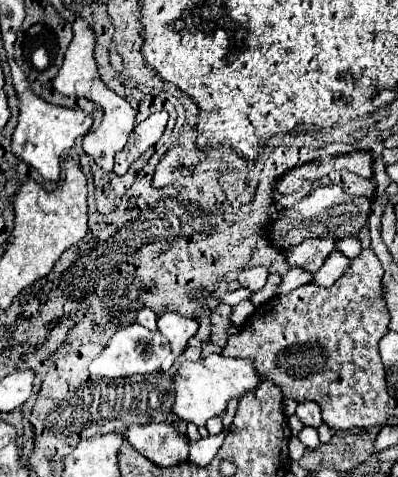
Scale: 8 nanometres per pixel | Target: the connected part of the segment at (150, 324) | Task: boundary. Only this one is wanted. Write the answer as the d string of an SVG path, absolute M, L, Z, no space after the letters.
M142 309L142 311L138 313L138 323L144 325L144 327L148 327L148 329L152 329L152 331L158 329L158 327L156 327L156 321L158 321L158 315L156 315L152 309Z

